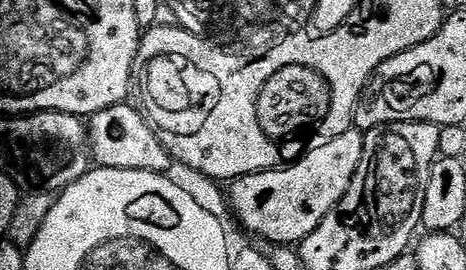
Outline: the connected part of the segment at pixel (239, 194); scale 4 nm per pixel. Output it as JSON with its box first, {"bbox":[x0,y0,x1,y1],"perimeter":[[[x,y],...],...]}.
{"bbox":[229,126,365,246],"perimeter":[[[351,126],[348,131],[340,138],[332,138],[332,142],[328,142],[328,146],[320,146],[320,150],[312,150],[308,155],[303,156],[302,159],[296,161],[295,164],[288,164],[285,168],[274,168],[270,172],[257,172],[251,176],[241,176],[239,180],[233,181],[229,185],[230,188],[230,204],[234,207],[234,212],[238,215],[238,220],[250,232],[255,232],[262,240],[270,240],[271,245],[274,246],[298,246],[301,245],[304,238],[308,238],[308,234],[312,234],[312,230],[316,230],[316,226],[320,226],[320,222],[324,217],[331,212],[337,204],[342,201],[344,194],[348,190],[348,186],[352,182],[352,178],[356,174],[356,170],[360,166],[360,158],[364,154],[365,135],[359,129]]]}

